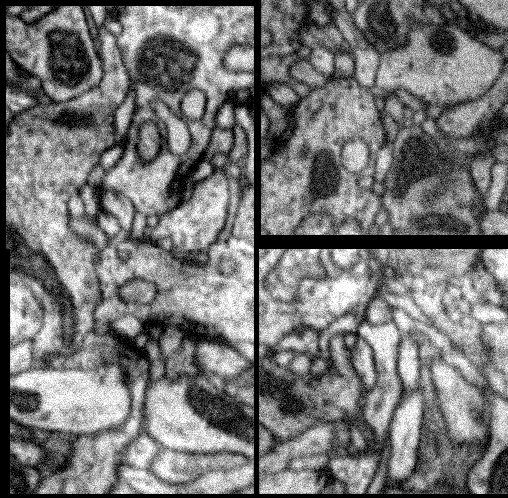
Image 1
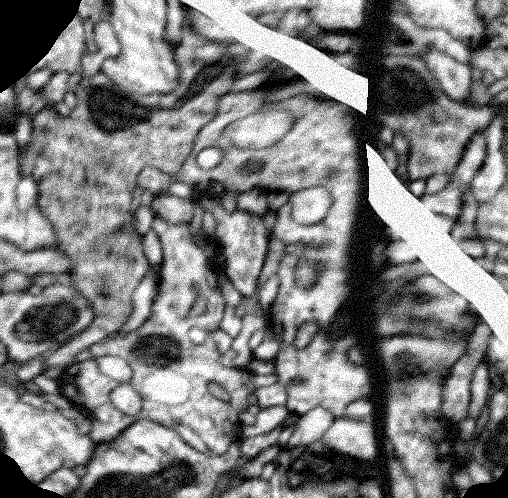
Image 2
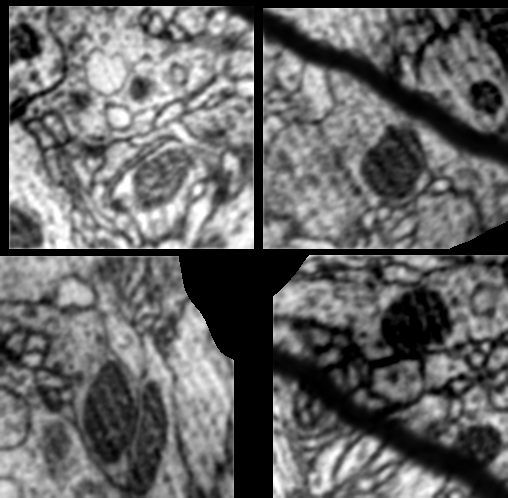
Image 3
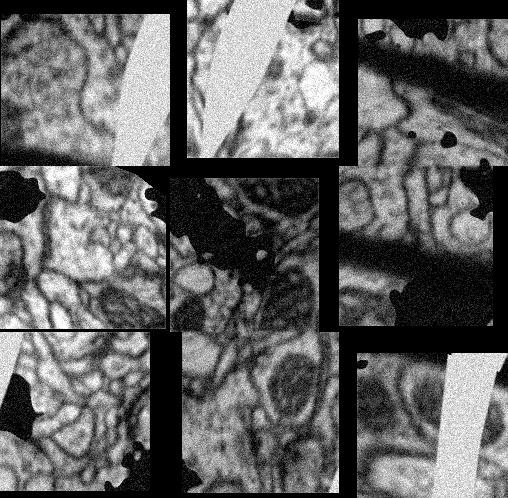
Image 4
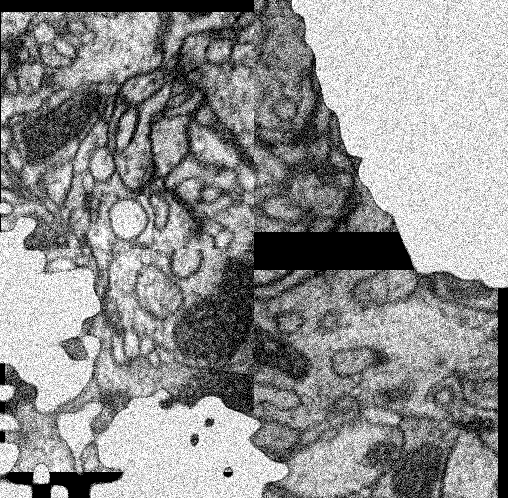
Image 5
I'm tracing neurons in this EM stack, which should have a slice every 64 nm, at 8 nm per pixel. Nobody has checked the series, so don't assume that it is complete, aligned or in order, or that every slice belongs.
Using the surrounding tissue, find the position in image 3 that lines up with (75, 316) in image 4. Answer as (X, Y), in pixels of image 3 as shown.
(347, 441)

